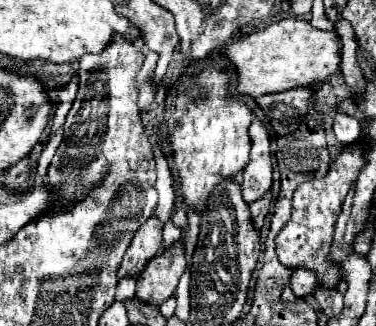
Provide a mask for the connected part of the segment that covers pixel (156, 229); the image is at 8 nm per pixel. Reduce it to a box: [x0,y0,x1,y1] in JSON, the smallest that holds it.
[119,216,163,278]

